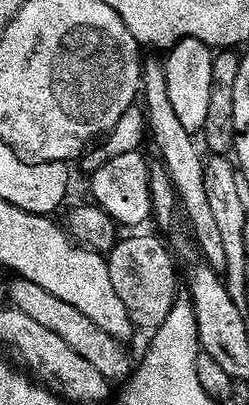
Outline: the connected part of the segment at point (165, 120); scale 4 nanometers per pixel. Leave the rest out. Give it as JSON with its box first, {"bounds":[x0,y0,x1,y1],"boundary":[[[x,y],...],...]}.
{"bounds":[141,60,227,274],"boundary":[[[146,60],[141,74],[141,87],[143,90],[144,113],[148,118],[148,132],[151,141],[157,144],[157,153],[160,164],[164,165],[169,173],[171,183],[177,192],[180,208],[189,216],[189,225],[193,228],[193,237],[201,248],[200,256],[215,272],[224,274],[227,267],[227,255],[223,248],[223,235],[211,212],[205,190],[205,161],[193,142],[194,134],[183,127],[183,123],[175,115],[175,107],[171,107],[171,95],[167,92],[167,75],[164,64],[160,60]]]}

